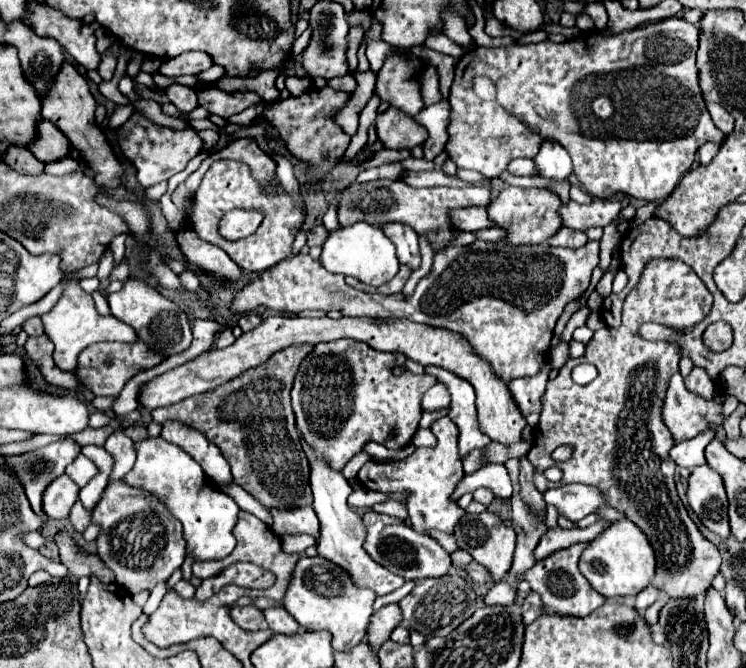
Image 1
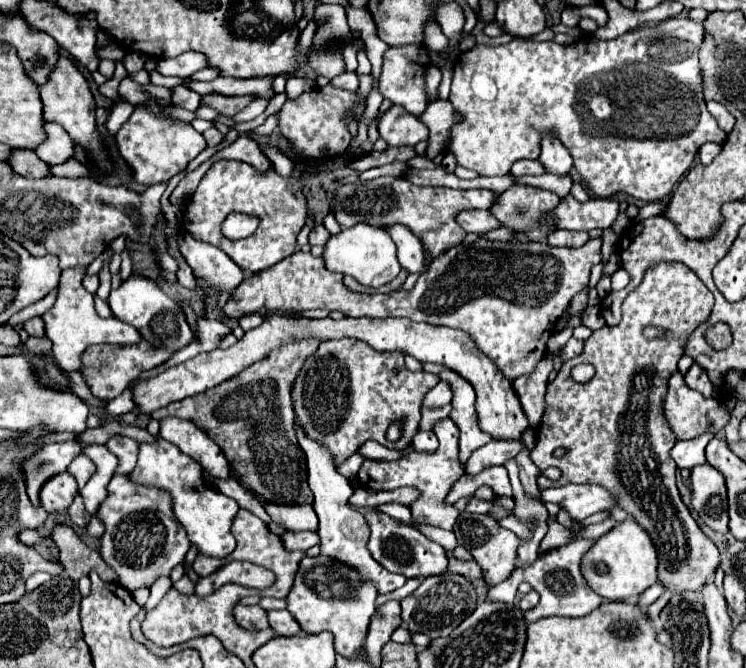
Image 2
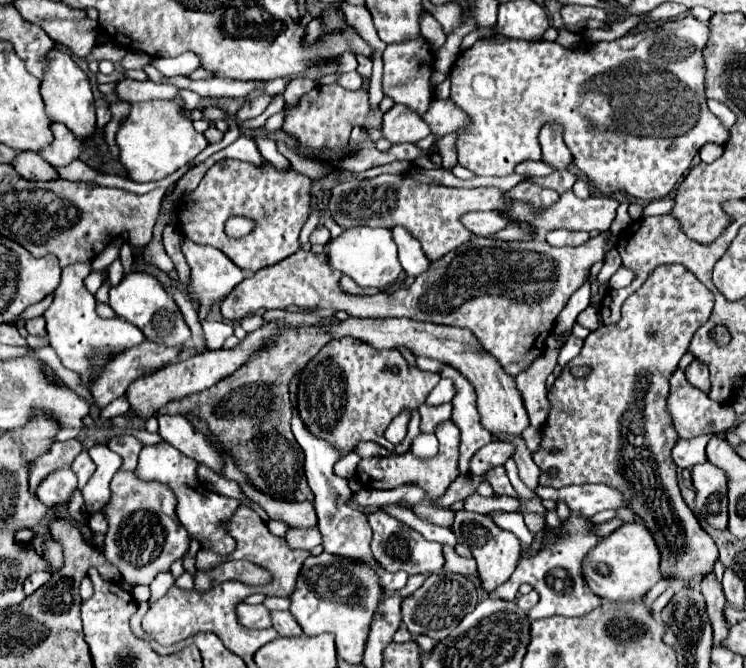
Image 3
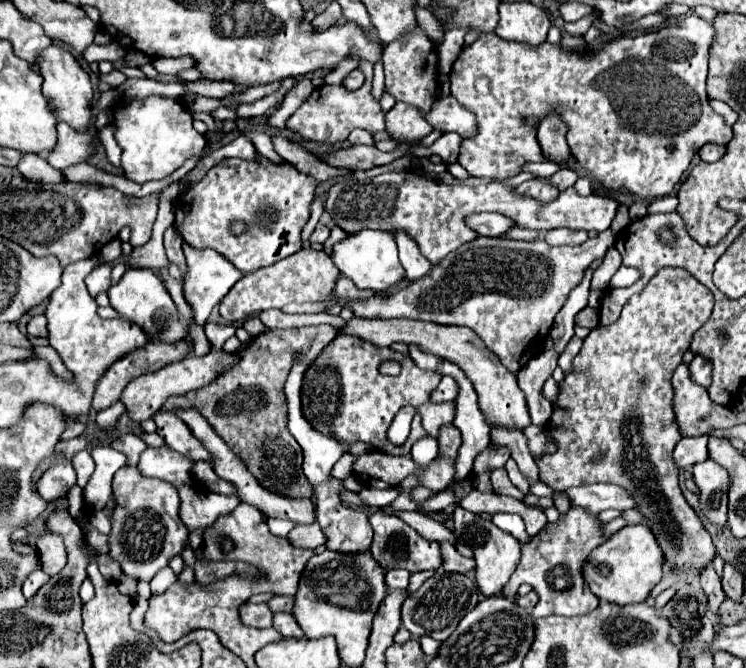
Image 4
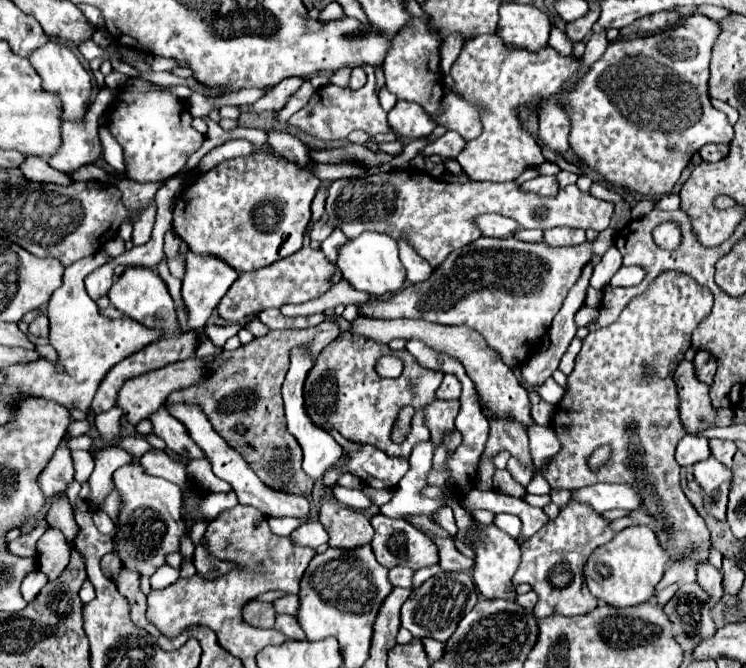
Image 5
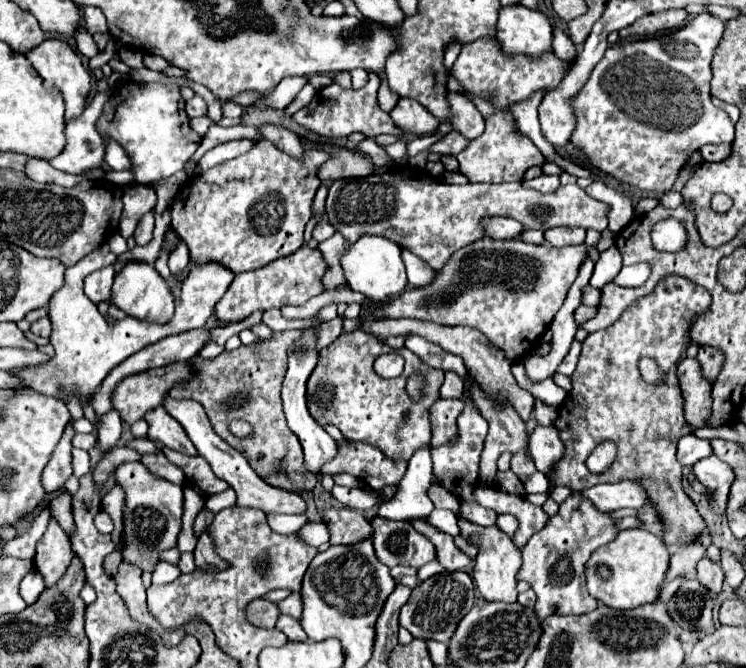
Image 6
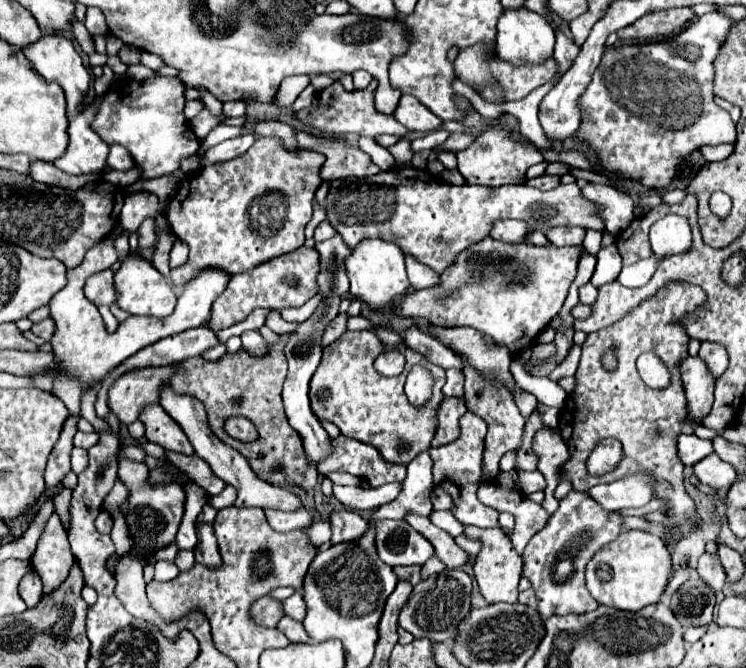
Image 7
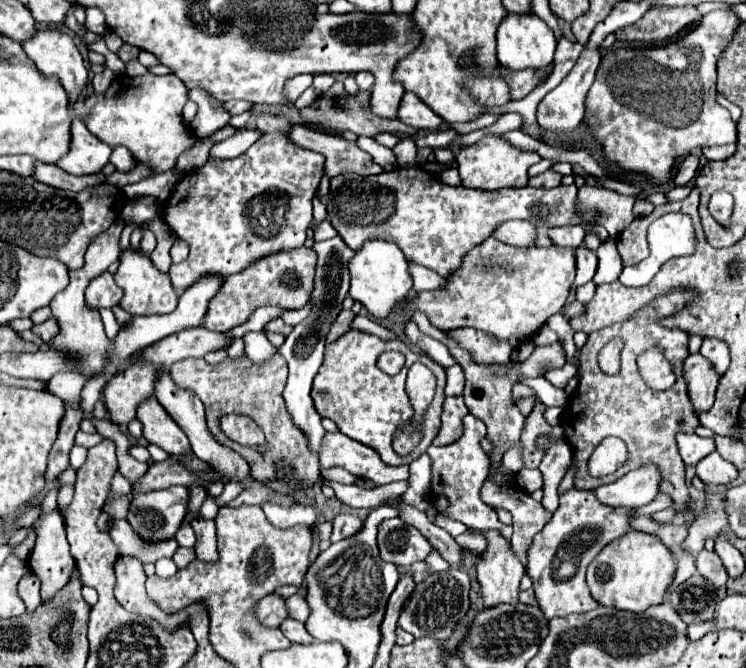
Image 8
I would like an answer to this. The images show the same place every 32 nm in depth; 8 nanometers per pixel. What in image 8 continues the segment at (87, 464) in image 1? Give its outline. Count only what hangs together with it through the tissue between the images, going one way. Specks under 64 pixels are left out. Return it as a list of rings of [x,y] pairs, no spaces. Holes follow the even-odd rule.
[[[74,444],[72,446],[72,450],[70,450],[70,464],[78,470],[80,468],[80,464],[84,464],[84,456],[86,456],[86,448],[84,446],[78,446],[78,444]]]

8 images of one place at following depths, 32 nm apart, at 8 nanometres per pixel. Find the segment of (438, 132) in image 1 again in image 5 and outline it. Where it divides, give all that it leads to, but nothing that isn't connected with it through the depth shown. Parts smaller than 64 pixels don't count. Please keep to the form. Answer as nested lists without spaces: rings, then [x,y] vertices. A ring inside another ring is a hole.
[[[452,91],[447,93],[442,100],[442,112],[440,116],[432,116],[440,126],[446,126],[448,130],[456,130],[462,138],[472,140],[480,136],[482,132],[482,120],[470,102],[466,102]]]

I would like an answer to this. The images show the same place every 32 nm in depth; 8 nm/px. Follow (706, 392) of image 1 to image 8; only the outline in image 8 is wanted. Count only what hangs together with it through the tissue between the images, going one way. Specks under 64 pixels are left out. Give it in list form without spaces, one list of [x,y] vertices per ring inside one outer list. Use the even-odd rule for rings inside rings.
[[[706,338],[706,340],[702,342],[700,354],[706,356],[706,358],[714,364],[716,372],[724,374],[724,372],[728,370],[728,364],[730,364],[730,350],[728,350],[726,342],[722,342],[722,340],[718,340],[718,338]]]

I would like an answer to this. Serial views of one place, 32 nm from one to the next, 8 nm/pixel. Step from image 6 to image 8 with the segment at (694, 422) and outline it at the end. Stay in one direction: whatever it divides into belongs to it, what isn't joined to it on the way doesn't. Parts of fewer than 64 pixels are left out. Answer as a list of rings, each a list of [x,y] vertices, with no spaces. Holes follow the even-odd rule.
[[[700,352],[690,354],[684,362],[684,378],[688,380],[688,394],[696,412],[712,408],[714,394],[720,382],[720,374],[714,370],[712,362]]]

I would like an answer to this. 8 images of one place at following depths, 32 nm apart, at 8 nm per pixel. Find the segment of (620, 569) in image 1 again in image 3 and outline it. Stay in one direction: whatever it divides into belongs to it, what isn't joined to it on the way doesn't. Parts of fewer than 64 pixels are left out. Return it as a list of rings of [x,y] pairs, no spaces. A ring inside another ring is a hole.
[[[624,524],[610,536],[602,538],[600,544],[588,552],[582,564],[582,574],[590,590],[604,600],[640,602],[646,592],[662,578],[660,550],[644,524]]]

